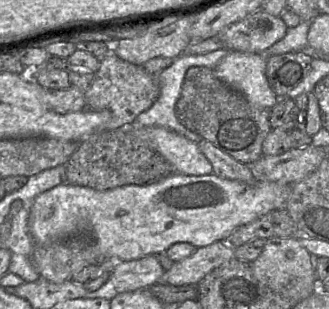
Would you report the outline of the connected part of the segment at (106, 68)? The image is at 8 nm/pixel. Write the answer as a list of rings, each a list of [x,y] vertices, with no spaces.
[[[112,51],[100,58],[100,66],[94,73],[92,84],[84,91],[86,108],[93,111],[109,110],[112,118],[108,129],[130,125],[143,111],[149,109],[159,96],[160,88],[155,75],[142,66],[119,58]]]

